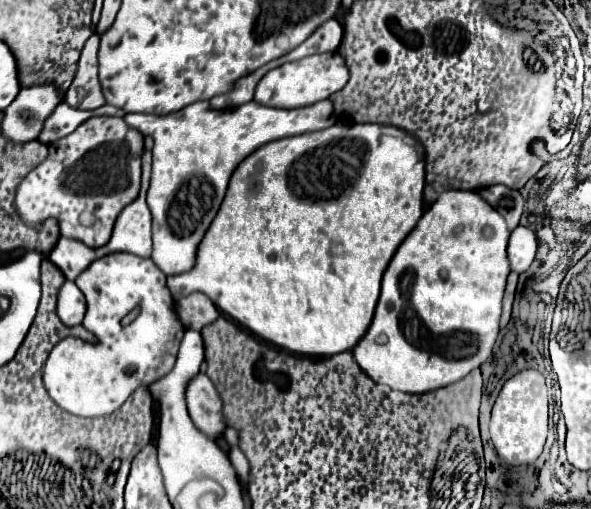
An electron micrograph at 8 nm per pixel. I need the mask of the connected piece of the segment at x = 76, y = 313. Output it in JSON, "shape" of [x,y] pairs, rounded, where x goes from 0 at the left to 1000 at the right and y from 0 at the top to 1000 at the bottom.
{"shape":[[[110,554],[103,574],[100,574],[100,593],[96,593],[96,617],[107,637],[113,640],[130,640],[140,633],[144,621],[144,582],[130,566],[127,554]]]}

